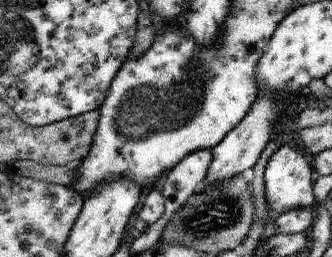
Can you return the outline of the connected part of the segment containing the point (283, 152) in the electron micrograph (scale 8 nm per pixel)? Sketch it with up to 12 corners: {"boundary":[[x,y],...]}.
{"boundary":[[281,146],[264,172],[267,210],[316,209],[311,158]]}

